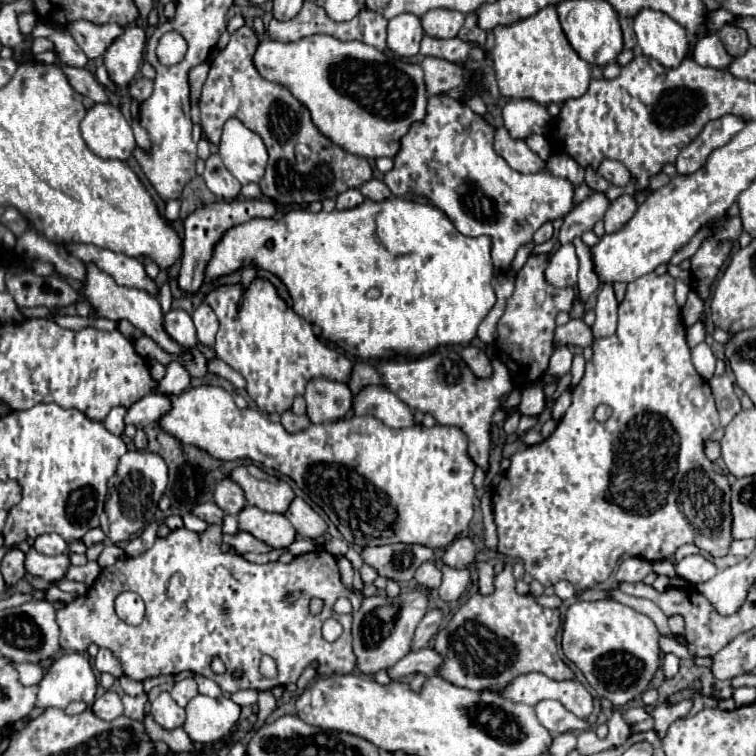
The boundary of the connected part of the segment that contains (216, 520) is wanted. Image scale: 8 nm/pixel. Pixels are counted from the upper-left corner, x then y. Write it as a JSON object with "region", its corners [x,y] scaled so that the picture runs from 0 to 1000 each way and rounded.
{"region":[[[267,665],[267,668],[259,668],[259,671],[254,673],[254,681],[270,687],[272,692],[291,694],[291,692],[294,692],[294,681],[296,681],[296,676],[294,676],[286,665]]]}

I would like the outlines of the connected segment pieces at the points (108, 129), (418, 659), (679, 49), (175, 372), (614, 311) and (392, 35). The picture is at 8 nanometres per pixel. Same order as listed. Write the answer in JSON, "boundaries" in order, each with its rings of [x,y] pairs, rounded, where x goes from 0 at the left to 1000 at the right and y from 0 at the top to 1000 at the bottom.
{"boundaries":[[[[127,136],[119,142],[106,163],[106,173],[114,192],[140,210],[167,213],[180,194],[172,163],[161,147],[146,136]]],[[[566,856],[566,858],[556,858],[556,861],[542,861],[521,882],[513,885],[513,893],[516,893],[516,898],[529,898],[529,896],[548,893],[548,890],[571,896],[571,893],[579,893],[585,877],[587,877],[585,866],[577,864],[571,856]]],[[[849,12],[839,22],[844,62],[881,89],[897,89],[910,70],[907,38],[876,15]]],[[[230,475],[222,485],[220,485],[220,496],[214,504],[209,504],[206,517],[217,520],[217,522],[238,522],[251,512],[251,493]]],[[[796,374],[786,411],[788,411],[788,425],[783,430],[786,448],[812,443],[812,435],[817,427],[817,398],[812,393],[812,382],[807,374]]],[[[532,17],[513,28],[513,62],[529,75],[545,75],[556,67],[561,38],[545,17]]]]}

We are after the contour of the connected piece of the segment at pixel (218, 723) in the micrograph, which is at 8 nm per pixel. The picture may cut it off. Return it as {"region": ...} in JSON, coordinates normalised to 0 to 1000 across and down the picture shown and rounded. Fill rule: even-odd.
{"region":[[[259,919],[246,933],[243,967],[259,983],[286,983],[304,972],[307,962],[317,948],[317,933],[302,922],[272,922]]]}

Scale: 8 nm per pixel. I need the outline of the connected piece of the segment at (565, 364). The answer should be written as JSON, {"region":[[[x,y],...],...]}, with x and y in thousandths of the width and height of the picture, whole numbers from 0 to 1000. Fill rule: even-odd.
{"region":[[[733,464],[730,472],[728,472],[728,485],[725,485],[725,493],[730,493],[733,499],[743,499],[746,493],[754,491],[754,483],[757,483],[757,467],[754,464]]]}

